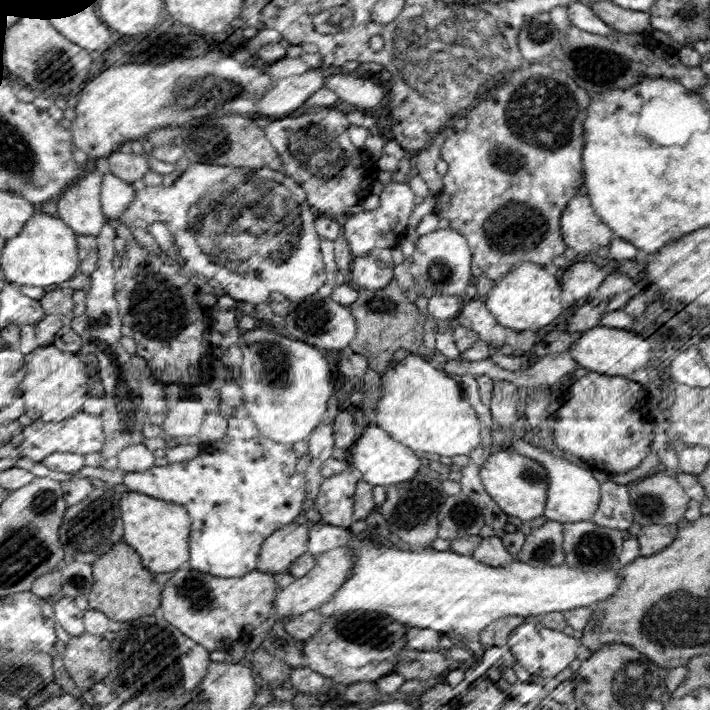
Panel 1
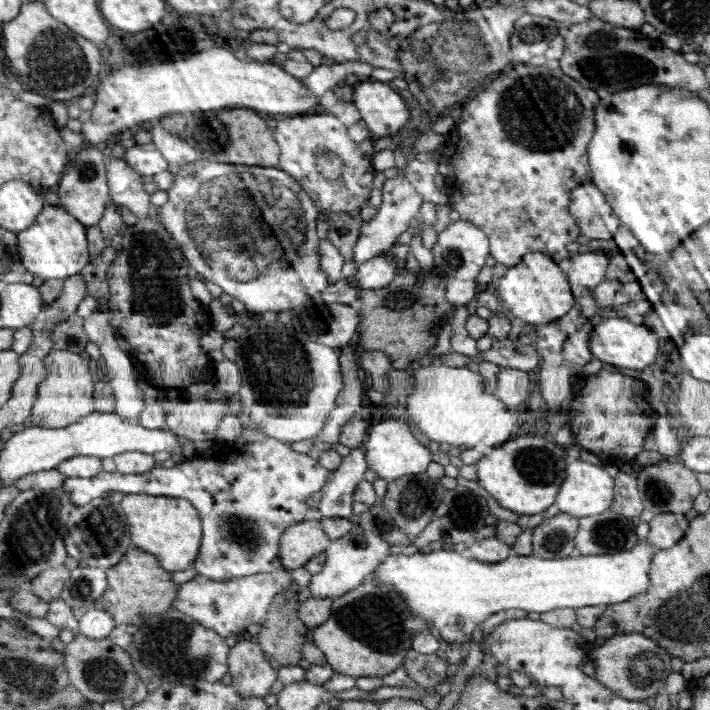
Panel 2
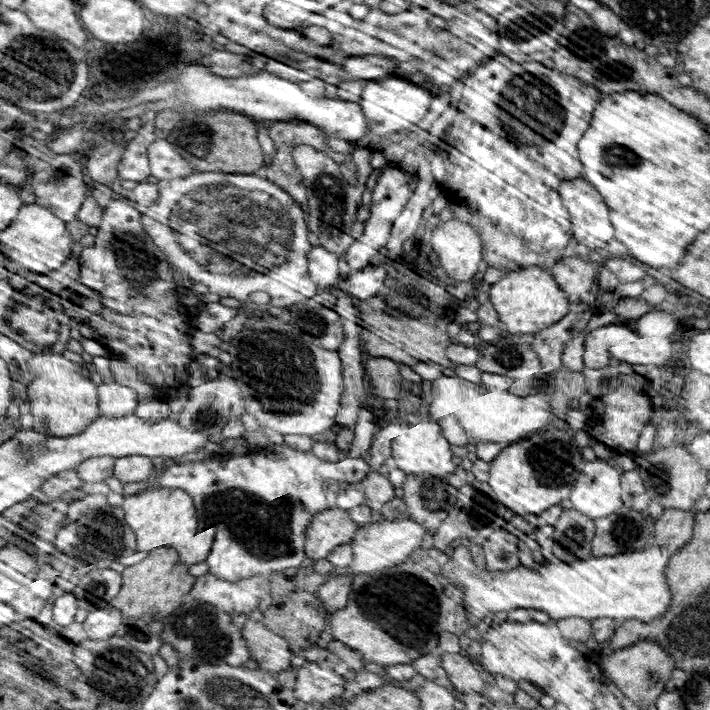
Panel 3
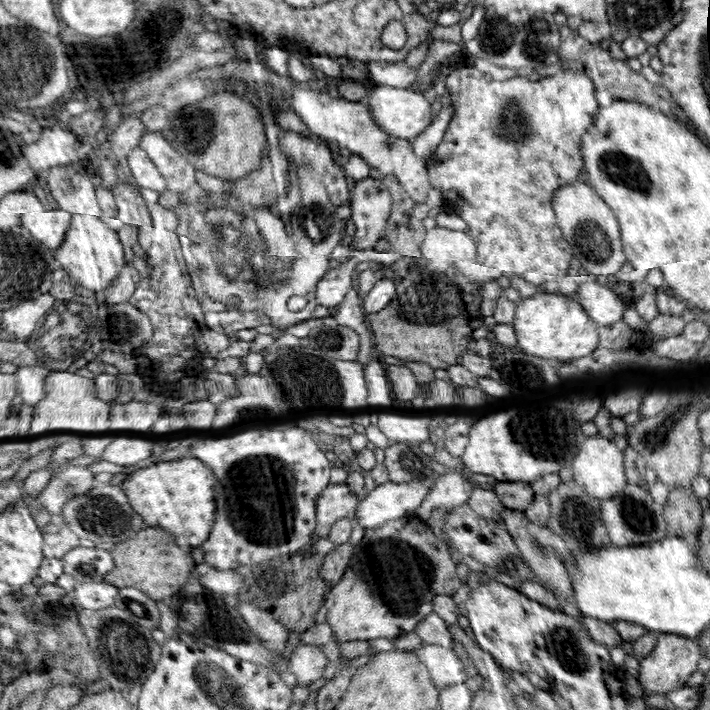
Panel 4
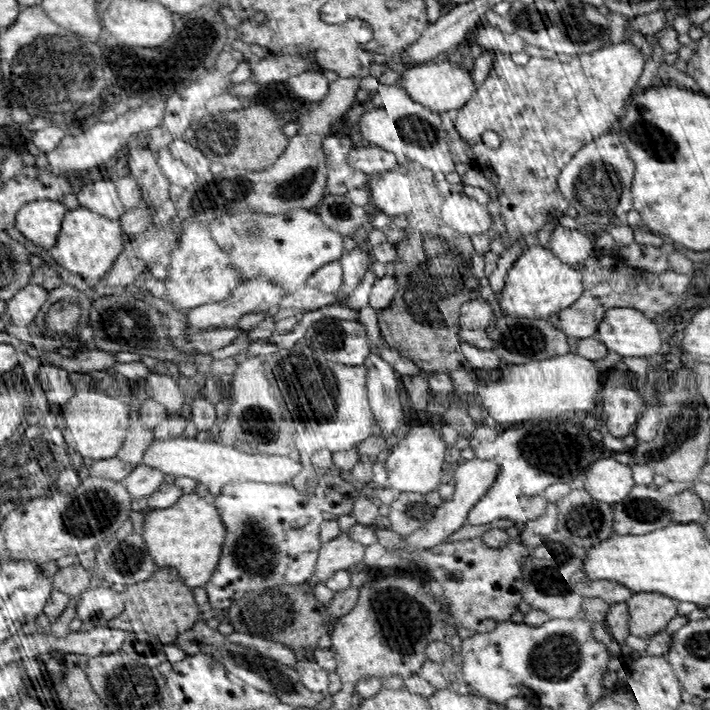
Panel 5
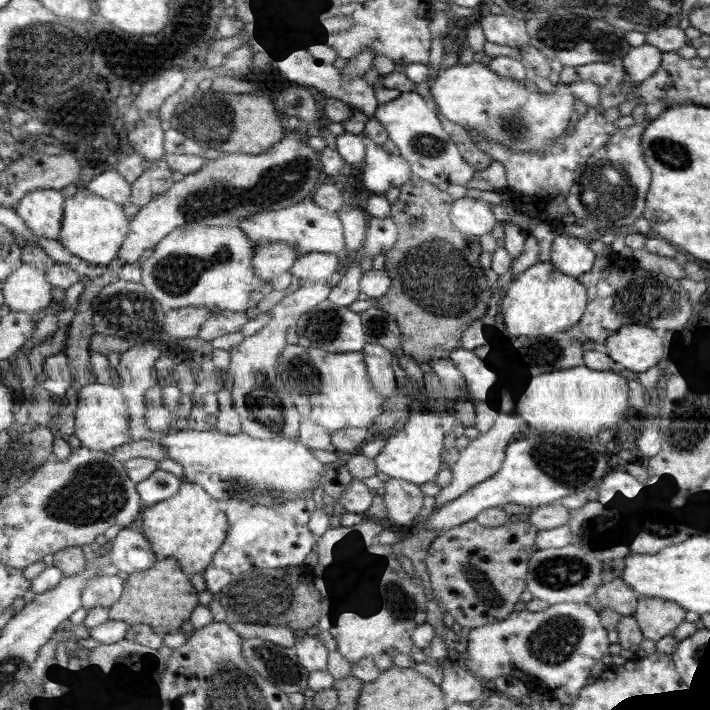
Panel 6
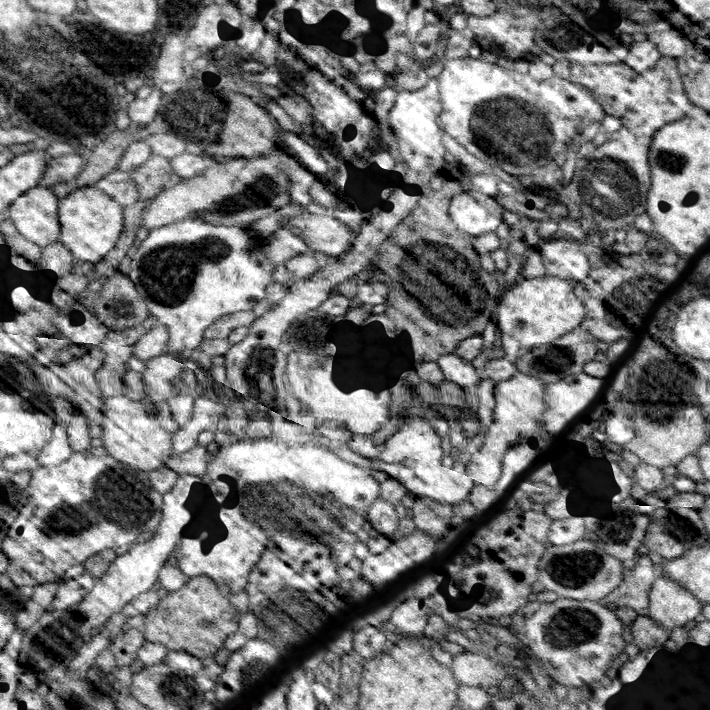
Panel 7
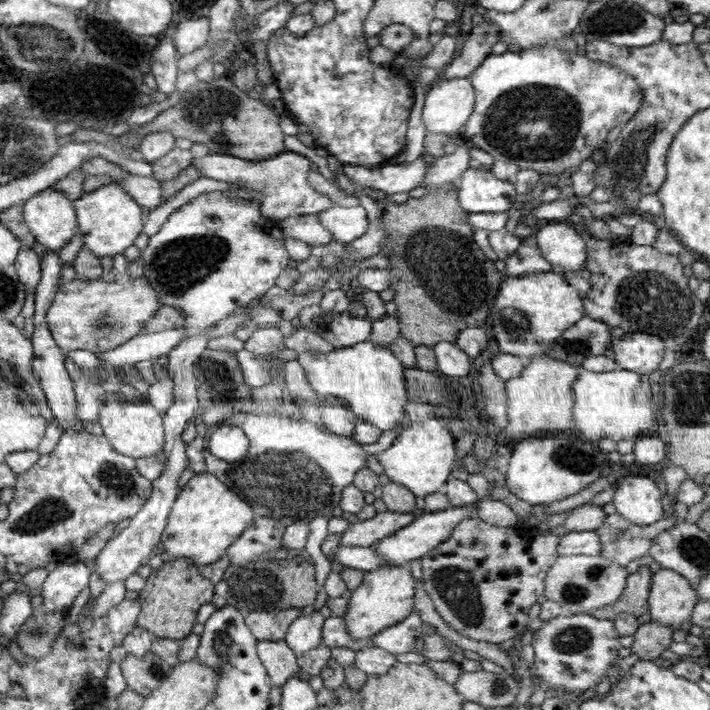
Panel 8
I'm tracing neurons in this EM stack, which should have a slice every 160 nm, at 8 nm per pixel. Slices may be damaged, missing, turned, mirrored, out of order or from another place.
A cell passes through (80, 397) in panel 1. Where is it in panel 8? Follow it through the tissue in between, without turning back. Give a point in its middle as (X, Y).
(139, 431)

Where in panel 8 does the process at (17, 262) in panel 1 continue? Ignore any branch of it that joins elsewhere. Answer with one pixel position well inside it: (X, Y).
(110, 221)

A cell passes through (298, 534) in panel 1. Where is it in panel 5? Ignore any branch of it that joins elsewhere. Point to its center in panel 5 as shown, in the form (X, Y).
(335, 557)

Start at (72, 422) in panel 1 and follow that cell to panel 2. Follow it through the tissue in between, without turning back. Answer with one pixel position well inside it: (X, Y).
(35, 450)

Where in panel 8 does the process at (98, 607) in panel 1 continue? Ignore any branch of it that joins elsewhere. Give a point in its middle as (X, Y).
(170, 601)

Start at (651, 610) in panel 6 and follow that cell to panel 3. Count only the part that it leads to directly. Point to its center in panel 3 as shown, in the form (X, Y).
(639, 675)

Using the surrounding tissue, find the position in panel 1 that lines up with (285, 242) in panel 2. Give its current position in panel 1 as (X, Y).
(285, 238)

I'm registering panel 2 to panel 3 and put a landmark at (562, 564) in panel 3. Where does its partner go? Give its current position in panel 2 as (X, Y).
(554, 559)

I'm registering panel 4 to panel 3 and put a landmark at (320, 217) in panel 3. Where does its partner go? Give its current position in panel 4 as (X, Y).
(305, 239)

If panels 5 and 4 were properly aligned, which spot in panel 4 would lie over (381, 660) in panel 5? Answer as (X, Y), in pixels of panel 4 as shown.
(384, 613)

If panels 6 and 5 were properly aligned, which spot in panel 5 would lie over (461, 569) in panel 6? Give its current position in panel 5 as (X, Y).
(467, 582)

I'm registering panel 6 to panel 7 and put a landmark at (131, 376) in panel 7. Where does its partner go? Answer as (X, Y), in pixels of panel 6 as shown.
(110, 366)

